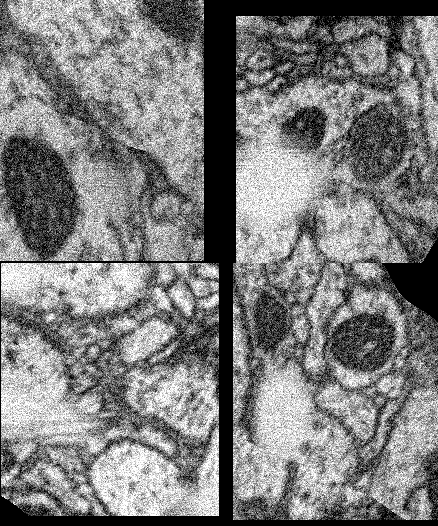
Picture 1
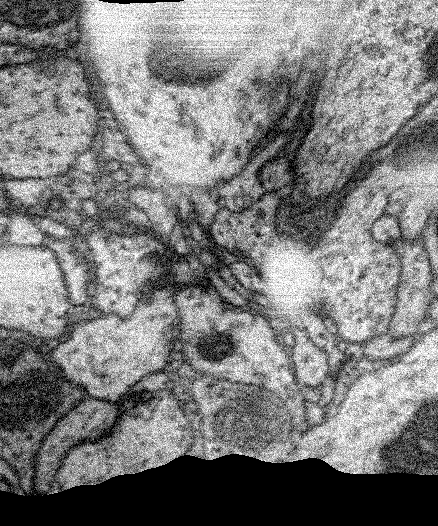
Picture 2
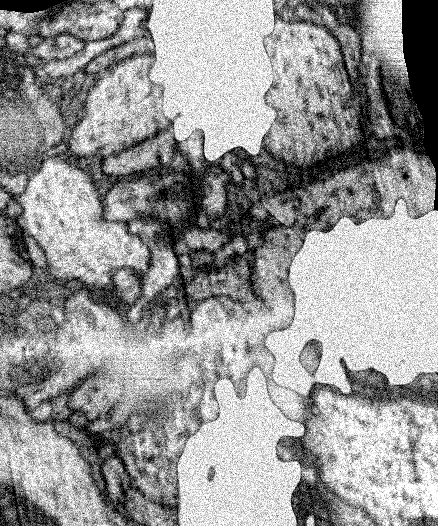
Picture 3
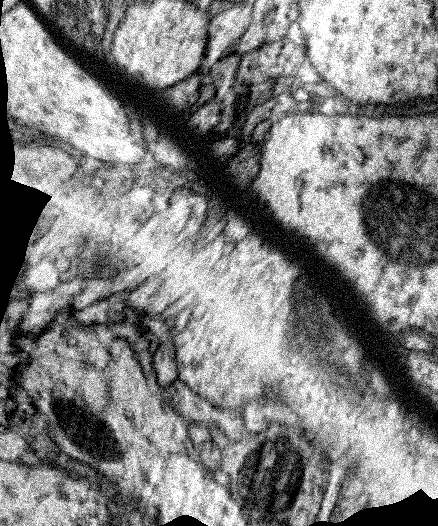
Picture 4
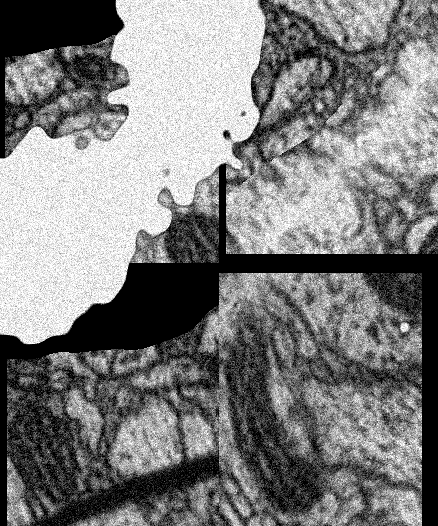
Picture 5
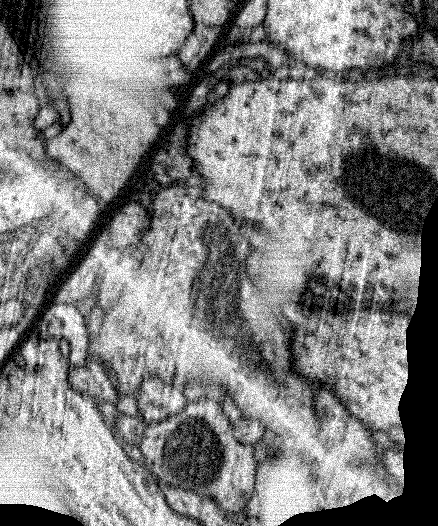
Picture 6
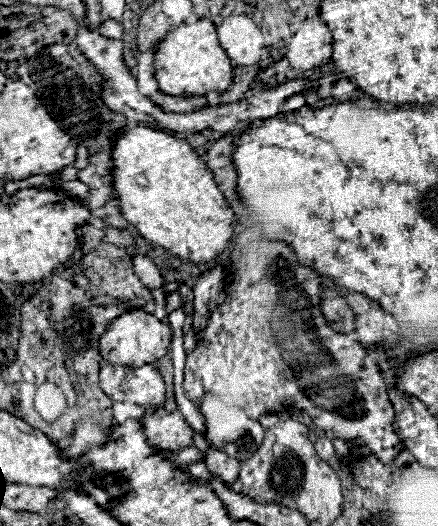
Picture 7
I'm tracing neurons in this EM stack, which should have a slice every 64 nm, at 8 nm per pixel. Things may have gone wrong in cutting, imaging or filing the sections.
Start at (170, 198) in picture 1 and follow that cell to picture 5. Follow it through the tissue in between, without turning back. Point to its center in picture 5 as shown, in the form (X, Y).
(284, 343)

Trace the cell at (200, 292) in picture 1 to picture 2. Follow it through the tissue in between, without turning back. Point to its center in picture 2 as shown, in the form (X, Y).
(342, 273)

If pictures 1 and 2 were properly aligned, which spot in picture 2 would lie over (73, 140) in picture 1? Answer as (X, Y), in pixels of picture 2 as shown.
(279, 32)

